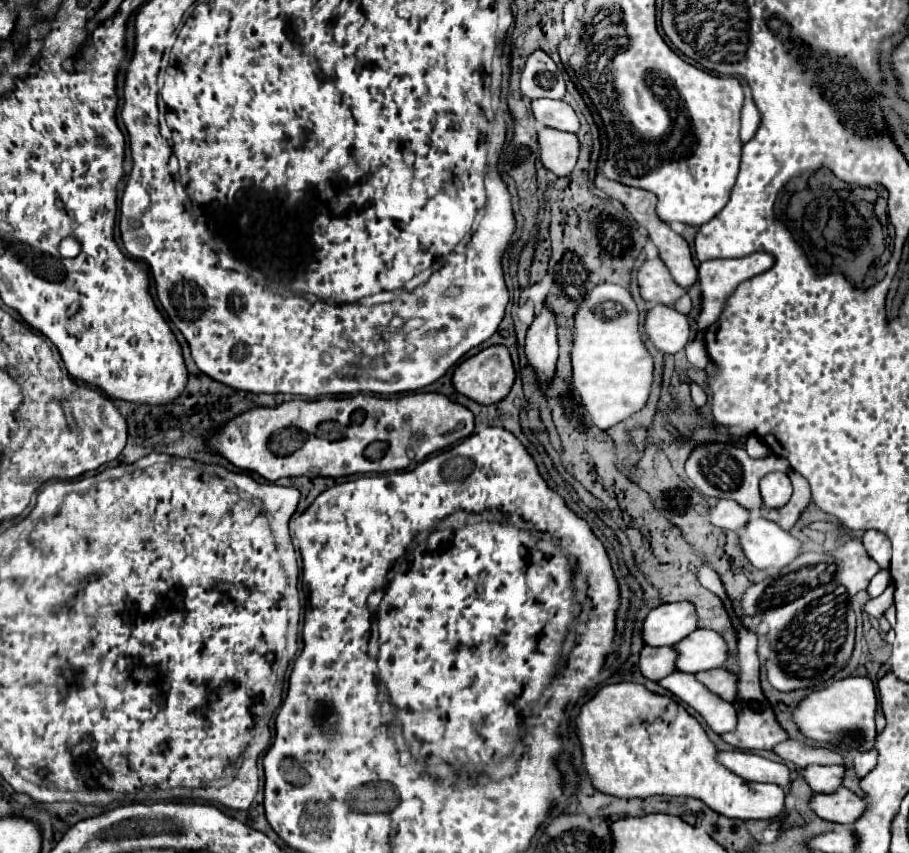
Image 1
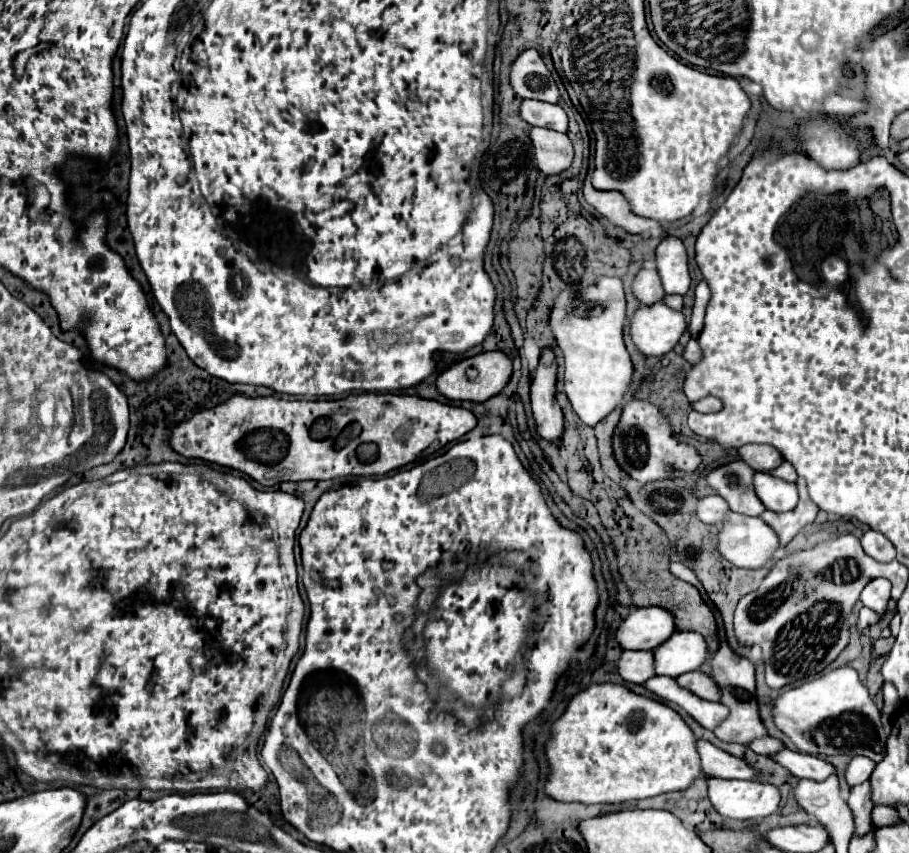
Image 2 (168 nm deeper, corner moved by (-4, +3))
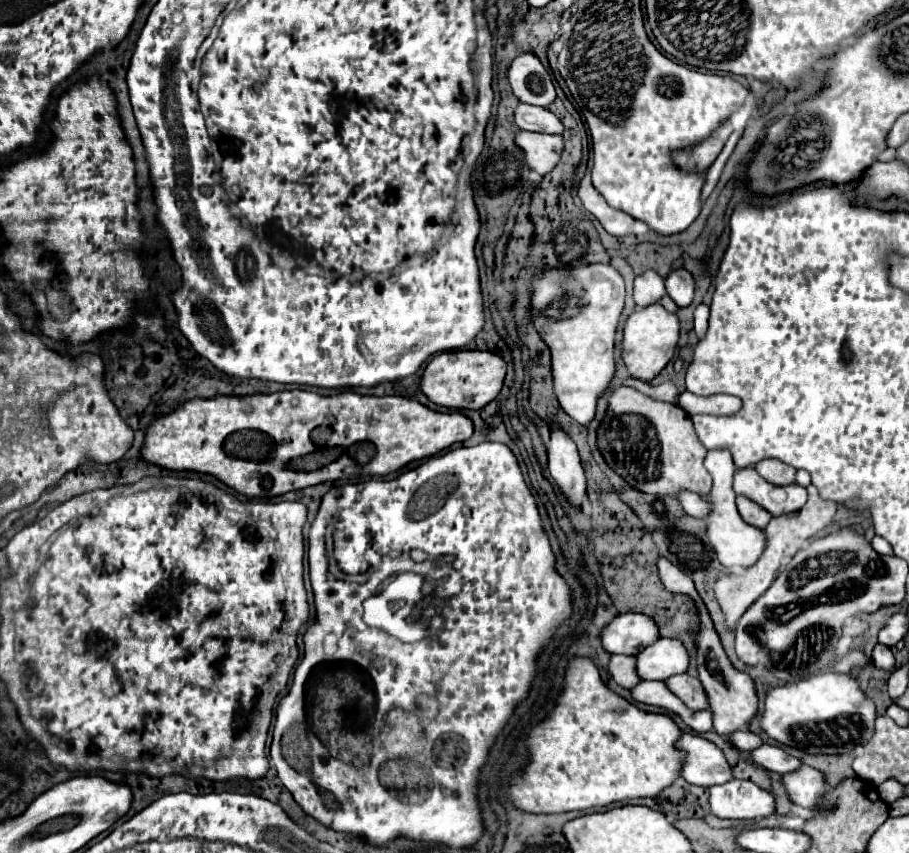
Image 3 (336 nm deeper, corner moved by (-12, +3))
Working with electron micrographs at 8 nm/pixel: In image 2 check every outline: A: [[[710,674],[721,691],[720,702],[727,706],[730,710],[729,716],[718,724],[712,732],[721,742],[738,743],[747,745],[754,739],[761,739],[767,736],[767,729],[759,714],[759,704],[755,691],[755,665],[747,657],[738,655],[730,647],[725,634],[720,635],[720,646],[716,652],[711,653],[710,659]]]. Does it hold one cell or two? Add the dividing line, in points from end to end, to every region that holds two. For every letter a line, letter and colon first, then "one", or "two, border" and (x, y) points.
A: one

